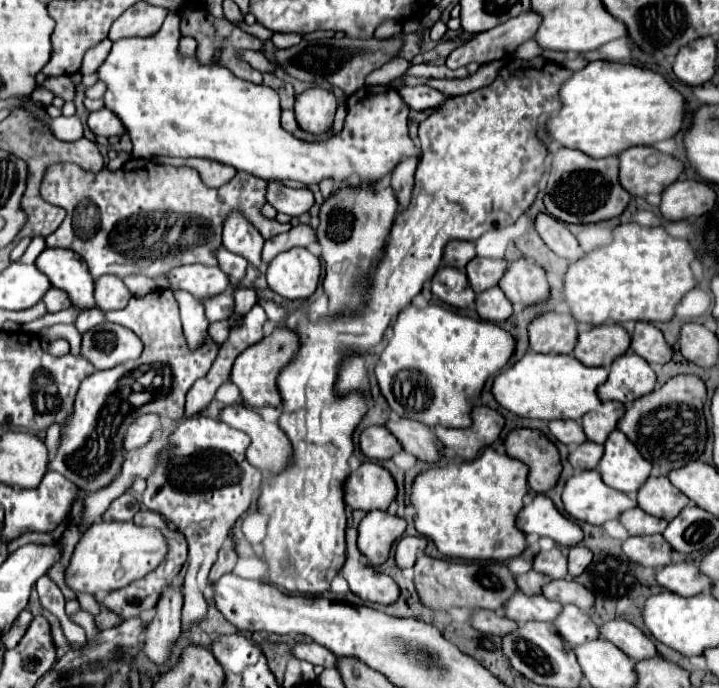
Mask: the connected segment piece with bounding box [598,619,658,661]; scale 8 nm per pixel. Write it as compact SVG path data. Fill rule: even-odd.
M612 619L608 623L602 623L598 631L600 631L600 637L612 641L620 651L624 651L634 661L642 661L658 655L654 643L638 627L634 627L624 619L622 621Z

